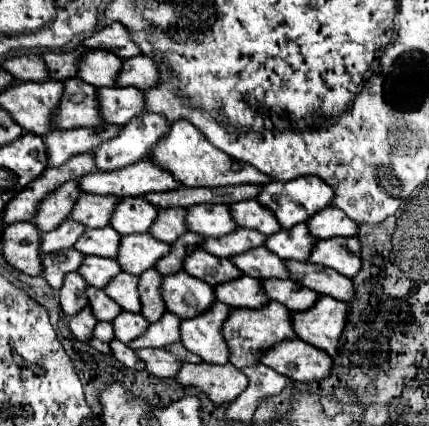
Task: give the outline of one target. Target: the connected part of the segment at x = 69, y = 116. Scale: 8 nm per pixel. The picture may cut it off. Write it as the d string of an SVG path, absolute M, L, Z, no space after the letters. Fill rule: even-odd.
M79 76L69 78L63 82L63 98L59 112L53 120L57 128L69 130L69 128L97 128L103 124L99 100L97 100L97 88L91 84L85 84Z

